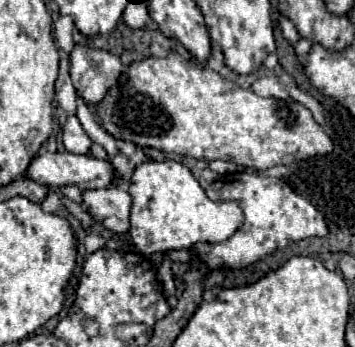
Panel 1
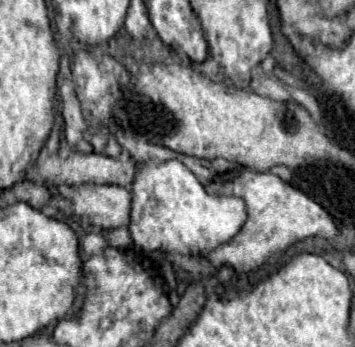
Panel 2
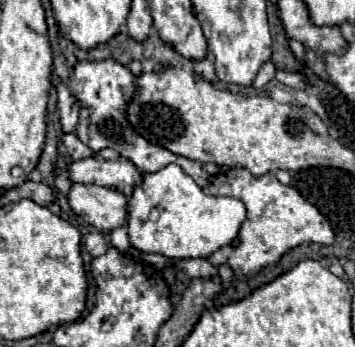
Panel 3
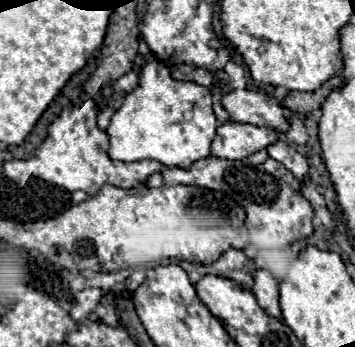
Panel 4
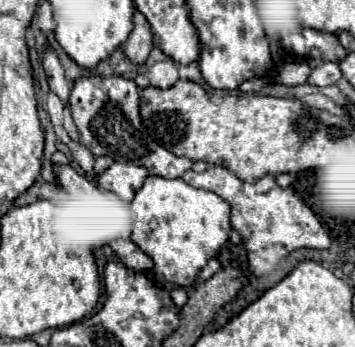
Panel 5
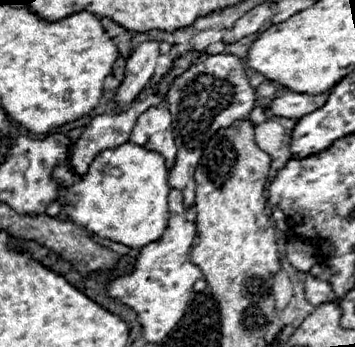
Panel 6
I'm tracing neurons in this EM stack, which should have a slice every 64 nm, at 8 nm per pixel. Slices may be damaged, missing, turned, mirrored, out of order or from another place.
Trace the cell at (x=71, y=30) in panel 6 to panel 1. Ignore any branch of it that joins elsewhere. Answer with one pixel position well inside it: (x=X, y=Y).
(x=6, y=276)

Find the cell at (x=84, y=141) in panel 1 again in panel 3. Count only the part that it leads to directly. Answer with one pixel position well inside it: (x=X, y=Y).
(x=69, y=110)

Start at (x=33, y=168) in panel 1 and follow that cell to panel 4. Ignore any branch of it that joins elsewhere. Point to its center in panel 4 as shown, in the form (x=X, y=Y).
(x=235, y=142)

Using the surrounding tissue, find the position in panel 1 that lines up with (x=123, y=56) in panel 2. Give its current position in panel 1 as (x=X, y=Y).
(x=123, y=53)

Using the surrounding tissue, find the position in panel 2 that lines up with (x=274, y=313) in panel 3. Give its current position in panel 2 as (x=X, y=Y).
(x=275, y=310)

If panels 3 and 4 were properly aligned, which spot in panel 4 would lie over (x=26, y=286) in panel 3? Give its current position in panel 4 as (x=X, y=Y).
(x=288, y=10)

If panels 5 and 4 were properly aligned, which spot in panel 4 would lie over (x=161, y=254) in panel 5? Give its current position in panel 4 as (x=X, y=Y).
(x=169, y=84)

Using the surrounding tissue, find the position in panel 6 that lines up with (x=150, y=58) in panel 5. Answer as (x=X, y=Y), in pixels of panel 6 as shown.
(x=286, y=116)

